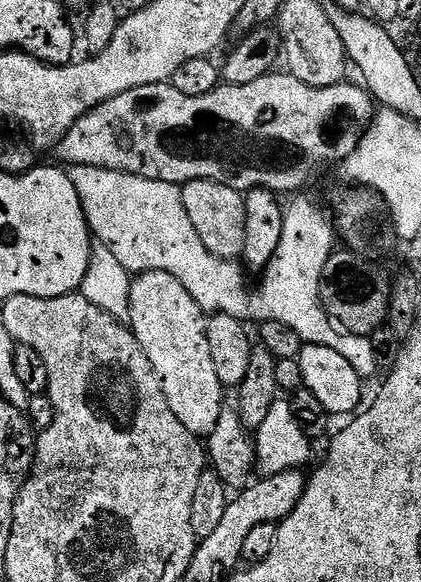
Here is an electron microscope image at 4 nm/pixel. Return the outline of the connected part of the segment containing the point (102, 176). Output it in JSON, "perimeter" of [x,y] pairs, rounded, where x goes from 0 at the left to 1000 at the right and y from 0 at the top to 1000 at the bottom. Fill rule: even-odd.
{"perimeter":[[[207,284],[164,285],[162,296],[171,308],[171,321],[181,321],[181,335],[190,335],[190,349],[200,356],[200,369],[221,412],[235,421],[252,421],[257,431],[266,431],[266,438],[276,438],[276,447],[314,473],[352,466],[390,466],[428,479],[430,490],[447,498],[447,507],[466,514],[480,536],[492,541],[530,538],[577,555],[596,555],[594,552],[675,555],[675,562],[694,562],[694,569],[713,572],[720,588],[789,596],[789,603],[817,610],[817,617],[827,617],[827,624],[846,631],[846,637],[860,649],[879,651],[879,646],[895,637],[898,607],[888,601],[886,584],[879,579],[846,579],[800,564],[765,524],[760,479],[770,473],[770,459],[779,445],[798,431],[798,421],[793,421],[798,399],[786,368],[755,359],[751,347],[717,338],[727,335],[701,337],[691,344],[701,345],[677,354],[675,404],[665,404],[665,424],[656,424],[656,438],[620,471],[622,485],[615,486],[613,498],[601,503],[584,491],[582,473],[587,471],[577,457],[563,447],[534,448],[527,442],[504,438],[492,431],[485,411],[466,404],[466,390],[456,390],[456,376],[447,376],[447,363],[437,363],[430,318],[363,311],[311,297]]]}

